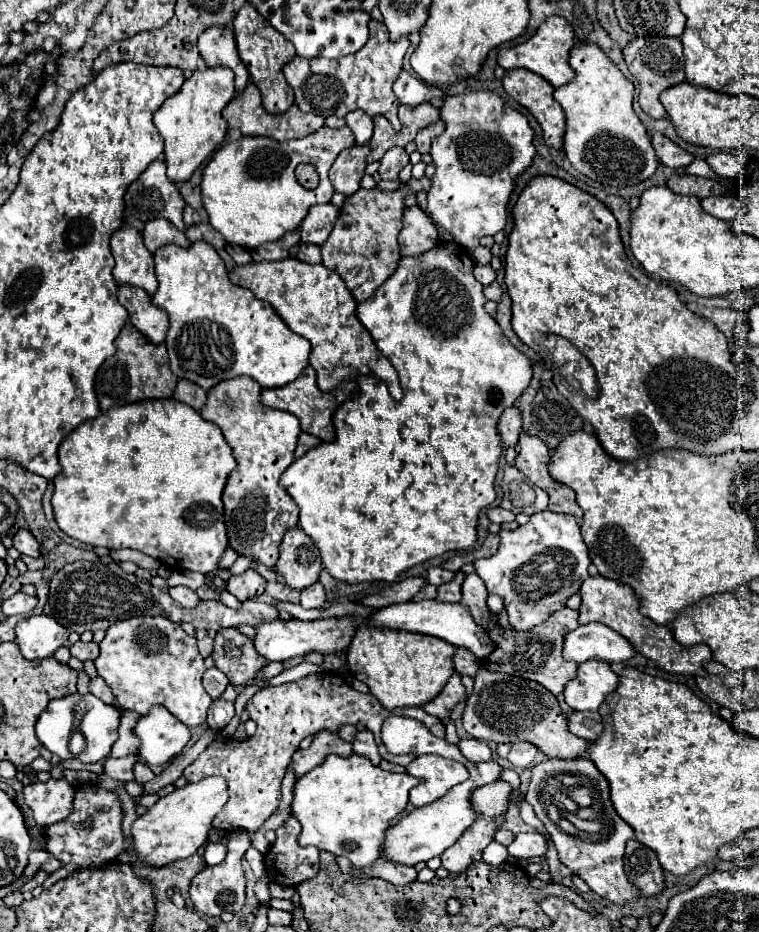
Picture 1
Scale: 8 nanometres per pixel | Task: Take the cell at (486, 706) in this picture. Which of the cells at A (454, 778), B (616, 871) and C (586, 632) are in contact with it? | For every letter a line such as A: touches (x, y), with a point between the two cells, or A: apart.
A: apart
B: touches (566, 759)
C: apart

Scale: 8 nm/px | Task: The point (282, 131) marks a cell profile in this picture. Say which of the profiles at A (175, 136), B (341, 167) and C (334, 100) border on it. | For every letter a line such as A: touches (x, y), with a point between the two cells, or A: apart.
A: touches (222, 111)
B: apart
C: touches (309, 112)

